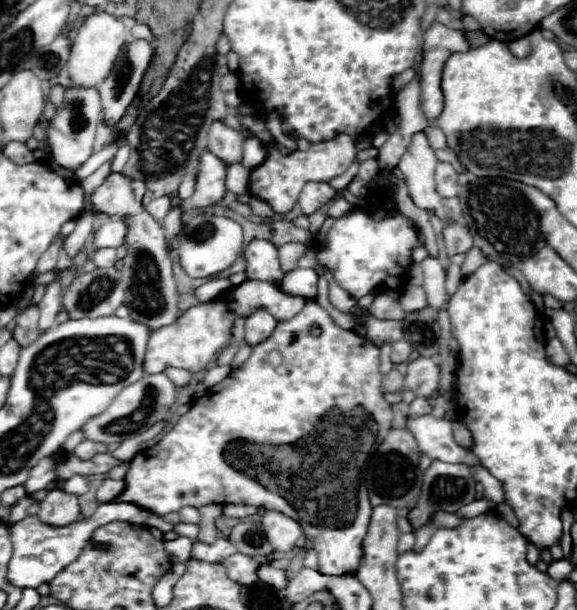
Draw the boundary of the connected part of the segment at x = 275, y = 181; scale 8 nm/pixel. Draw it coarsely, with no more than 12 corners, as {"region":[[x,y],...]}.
{"region":[[351,135],[251,169],[249,195],[289,213],[309,181],[331,181],[355,161]]}

